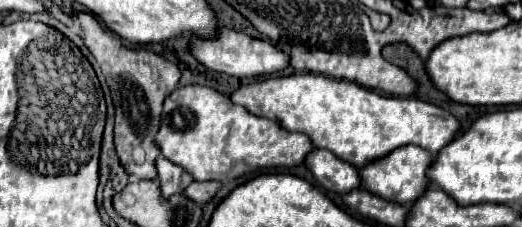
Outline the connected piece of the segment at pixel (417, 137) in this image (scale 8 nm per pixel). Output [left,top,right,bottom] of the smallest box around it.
[232,74,460,168]

